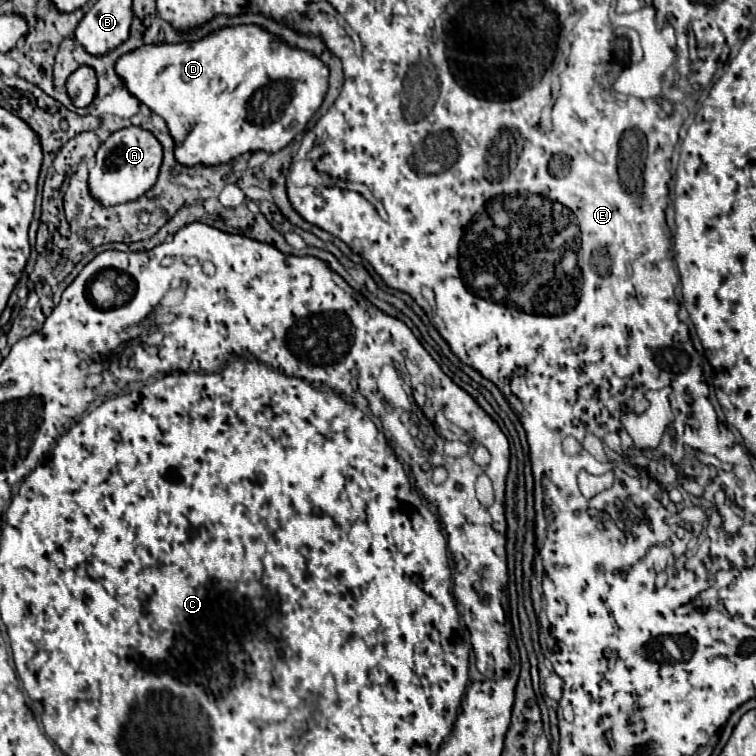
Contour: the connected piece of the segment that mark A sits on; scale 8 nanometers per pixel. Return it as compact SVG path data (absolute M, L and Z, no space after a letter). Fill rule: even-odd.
M142 126L122 128L110 134L110 138L102 142L102 146L98 148L96 166L90 170L90 192L102 204L110 206L132 202L134 198L140 198L146 190L150 190L156 184L160 164L162 164L162 144L150 130Z

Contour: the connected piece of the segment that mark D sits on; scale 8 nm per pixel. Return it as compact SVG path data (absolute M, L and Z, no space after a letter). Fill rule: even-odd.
M256 24L220 28L196 42L144 44L122 54L116 62L116 72L142 104L166 120L176 140L174 154L178 162L186 166L198 162L206 162L206 166L228 162L244 152L282 150L306 128L328 92L328 66L322 58L314 52L284 44Z

